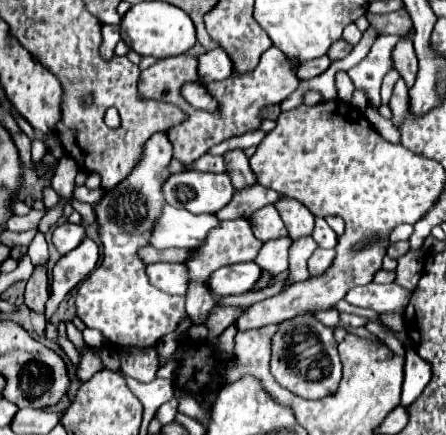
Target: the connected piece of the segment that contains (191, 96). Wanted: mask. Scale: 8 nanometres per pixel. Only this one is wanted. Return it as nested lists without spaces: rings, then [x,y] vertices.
[[[184,86],[182,90],[184,98],[196,106],[196,108],[204,108],[204,110],[216,110],[214,106],[214,98],[208,98],[208,94],[204,94],[202,86]]]

